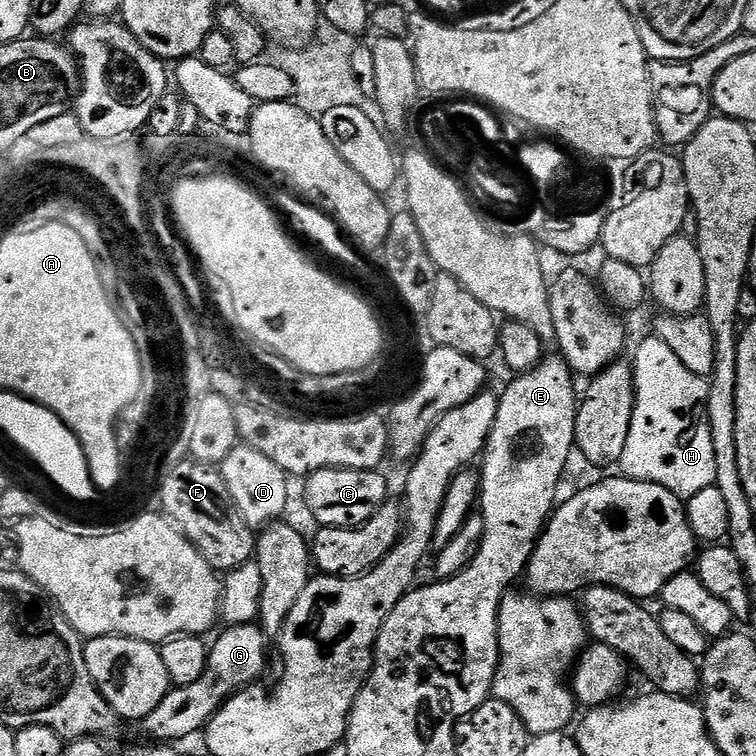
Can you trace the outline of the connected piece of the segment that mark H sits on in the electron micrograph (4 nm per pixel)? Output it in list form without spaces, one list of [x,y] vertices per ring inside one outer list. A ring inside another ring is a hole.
[[[649,334],[636,348],[636,357],[630,360],[635,373],[636,402],[630,422],[629,437],[618,468],[631,480],[654,482],[666,486],[675,496],[687,498],[698,494],[698,490],[713,487],[716,482],[714,466],[714,438],[710,438],[710,418],[708,417],[708,380],[694,374],[682,366],[682,361],[674,355],[674,350],[666,346],[659,336]]]

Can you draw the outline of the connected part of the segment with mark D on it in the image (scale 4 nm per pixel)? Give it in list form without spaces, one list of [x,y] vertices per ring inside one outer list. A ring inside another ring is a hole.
[[[240,442],[234,450],[230,450],[226,458],[218,465],[220,477],[226,482],[226,490],[230,490],[230,498],[236,503],[240,517],[254,530],[263,530],[270,524],[277,523],[280,516],[288,508],[288,483],[290,477],[266,454],[254,450],[250,445]]]

